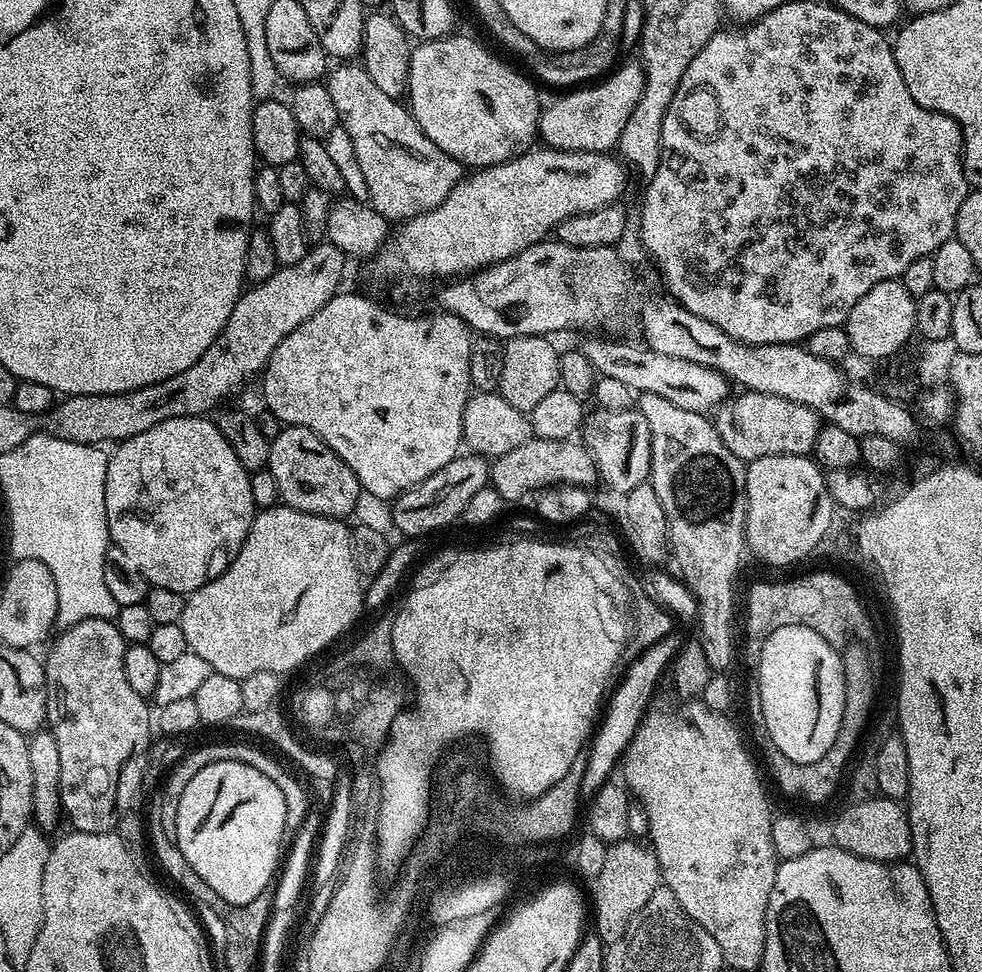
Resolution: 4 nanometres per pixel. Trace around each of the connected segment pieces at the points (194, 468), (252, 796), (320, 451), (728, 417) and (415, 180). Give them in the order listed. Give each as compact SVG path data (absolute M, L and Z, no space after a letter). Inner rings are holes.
M183 416L158 422L134 438L121 440L111 449L106 470L106 518L111 543L130 558L134 570L141 572L149 585L191 594L218 578L238 554L252 529L258 511L250 494L250 474L222 438L215 419Z
M237 760L214 762L198 770L198 774L190 778L188 789L182 793L176 817L179 824L177 844L186 862L225 904L239 906L254 902L254 898L273 883L282 864L286 798L282 798L282 790L278 790L262 770L254 770L254 766L246 766Z
M281 427L280 433L271 437L271 441L266 471L274 474L274 482L278 482L281 501L289 508L297 508L310 514L348 518L348 515L355 510L360 496L362 497L362 489L354 470L350 470L350 466L342 462L340 455L325 440L318 438L318 434L314 434L308 428Z
M747 390L729 395L714 409L714 423L718 439L726 442L726 450L745 462L767 456L807 456L815 449L822 427L820 416L802 402L778 398L774 394Z
M337 63L327 73L326 83L330 90L330 99L338 110L339 127L344 128L350 138L354 138L354 150L358 153L362 175L366 178L367 203L389 222L403 222L426 210L437 208L462 178L462 165L452 160L450 154L438 150L438 146L434 146L434 142L426 138L411 111L400 100L392 100L390 94L385 94L359 63Z

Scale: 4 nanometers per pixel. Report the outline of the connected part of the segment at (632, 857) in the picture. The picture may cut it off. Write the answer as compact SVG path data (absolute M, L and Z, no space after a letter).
M636 838L620 840L608 845L606 863L596 879L591 881L592 900L590 896L590 912L596 915L594 932L601 937L605 945L613 944L622 934L626 934L626 926L630 926L630 918L650 902L656 888L661 887L660 867L655 852L647 843Z

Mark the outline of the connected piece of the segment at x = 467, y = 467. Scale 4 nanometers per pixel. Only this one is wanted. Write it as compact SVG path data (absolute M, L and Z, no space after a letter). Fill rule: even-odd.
M457 454L442 470L430 474L418 486L406 490L391 501L392 524L404 538L424 538L427 532L436 532L439 528L448 528L455 520L459 521L466 510L466 502L477 490L489 487L490 464L479 454Z

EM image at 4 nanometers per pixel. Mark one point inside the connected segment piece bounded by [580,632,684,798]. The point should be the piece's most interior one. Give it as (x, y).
(628, 703)

